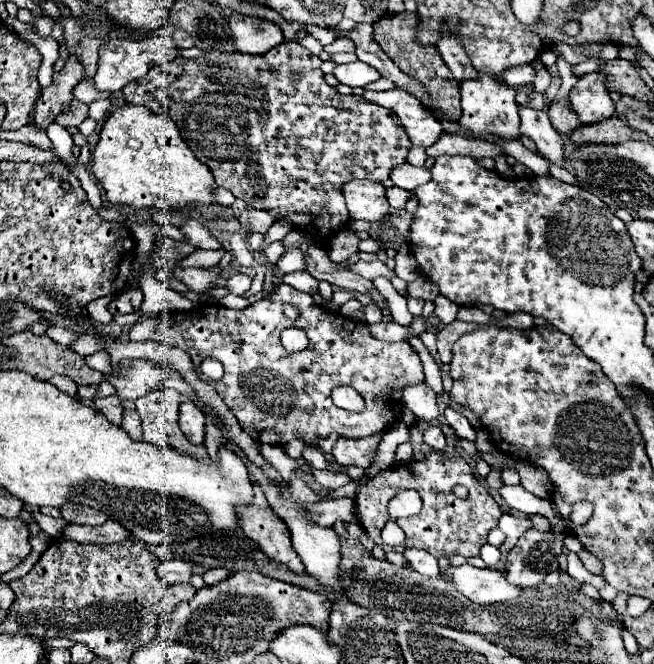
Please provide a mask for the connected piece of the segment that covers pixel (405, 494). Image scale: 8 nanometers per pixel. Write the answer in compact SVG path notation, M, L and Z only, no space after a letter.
M414 490L399 492L388 504L388 511L391 519L405 518L415 515L422 508L422 500Z

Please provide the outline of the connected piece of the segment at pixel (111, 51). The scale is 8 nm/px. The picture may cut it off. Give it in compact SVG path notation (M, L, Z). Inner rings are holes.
M110 36L110 40L100 48L100 60L98 60L98 68L96 68L96 74L92 80L98 90L118 92L128 82L134 82L134 80L146 76L146 72L152 66L172 62L176 56L178 56L178 48L172 38L156 36L156 38L144 38L144 40L122 40L122 38Z

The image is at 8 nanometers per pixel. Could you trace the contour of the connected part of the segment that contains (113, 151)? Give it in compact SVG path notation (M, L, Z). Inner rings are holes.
M124 104L116 108L100 130L100 140L92 152L92 172L106 190L106 200L112 206L132 206L132 208L190 208L214 204L212 190L216 188L212 174L206 164L200 164L188 144L182 140L176 124L168 116L152 114L144 106Z

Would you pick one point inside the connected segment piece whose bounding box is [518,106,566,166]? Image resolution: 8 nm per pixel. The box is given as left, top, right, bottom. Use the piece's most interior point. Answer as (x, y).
(535, 124)

